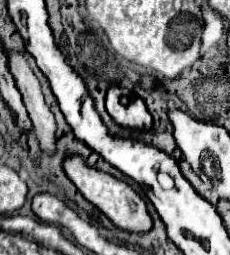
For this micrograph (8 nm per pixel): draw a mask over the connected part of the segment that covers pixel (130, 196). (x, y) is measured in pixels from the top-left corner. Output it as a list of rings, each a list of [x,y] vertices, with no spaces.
[[[67,155],[63,161],[63,169],[67,173],[67,177],[75,183],[75,187],[83,193],[83,197],[93,203],[99,211],[103,211],[119,229],[129,231],[129,233],[145,233],[151,229],[151,217],[147,213],[145,201],[141,199],[141,195],[123,179],[117,179],[105,171],[93,169],[85,163],[83,157],[79,155]]]

